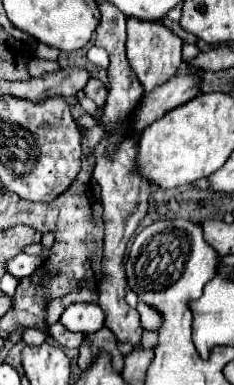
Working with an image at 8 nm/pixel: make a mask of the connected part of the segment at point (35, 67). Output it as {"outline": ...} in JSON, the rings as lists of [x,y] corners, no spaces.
{"outline":[[[33,57],[31,61],[27,61],[27,71],[31,77],[37,77],[37,75],[45,75],[45,73],[51,73],[59,69],[59,65],[55,61],[45,61],[45,59],[39,59],[39,57]]]}

